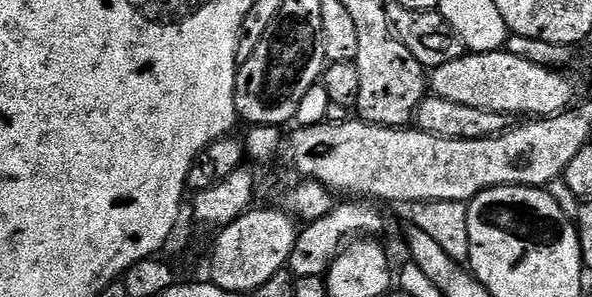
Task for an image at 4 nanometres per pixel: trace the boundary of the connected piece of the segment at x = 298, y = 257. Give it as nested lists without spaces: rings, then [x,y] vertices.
[[[355,201],[359,203],[341,203],[338,202],[332,211],[329,211],[323,217],[310,219],[297,232],[297,240],[294,241],[294,248],[291,249],[287,270],[297,277],[319,277],[325,275],[332,263],[337,259],[347,241],[354,237],[377,237],[385,227],[385,215],[377,206],[369,201]]]

